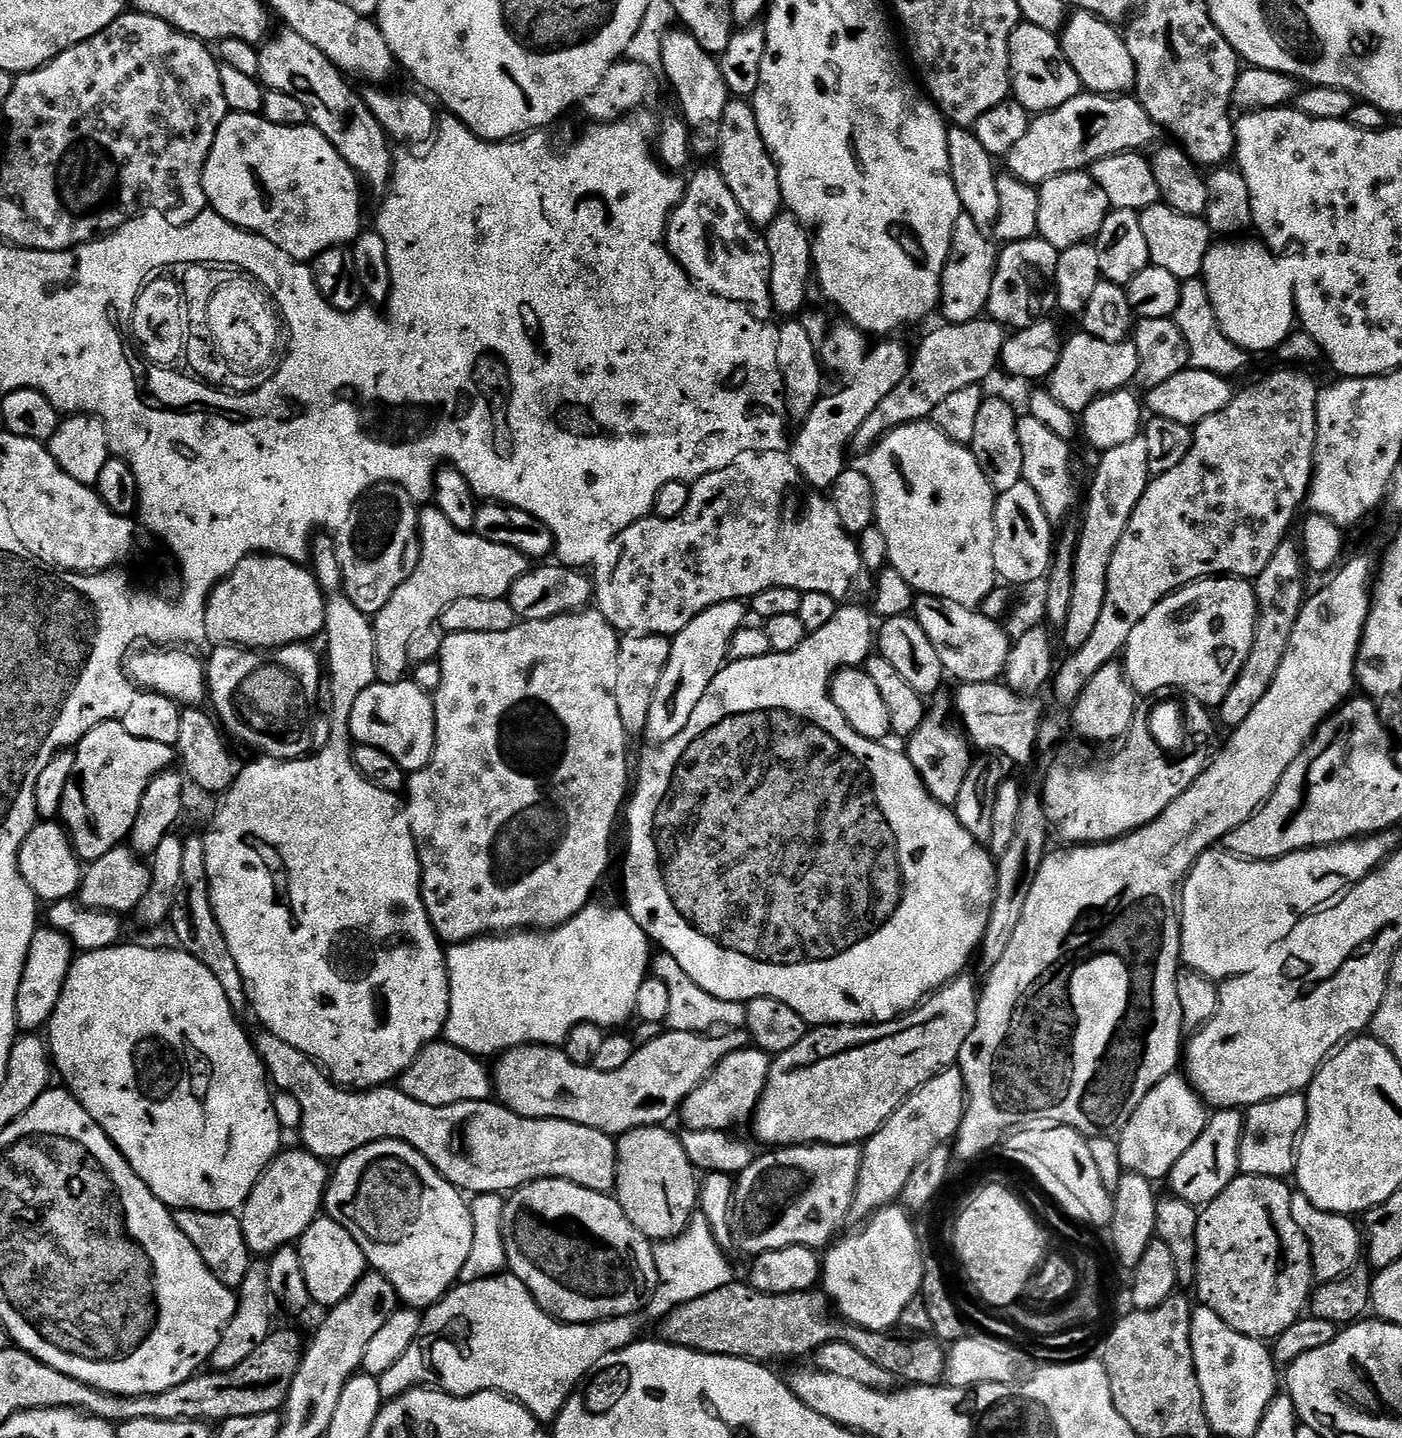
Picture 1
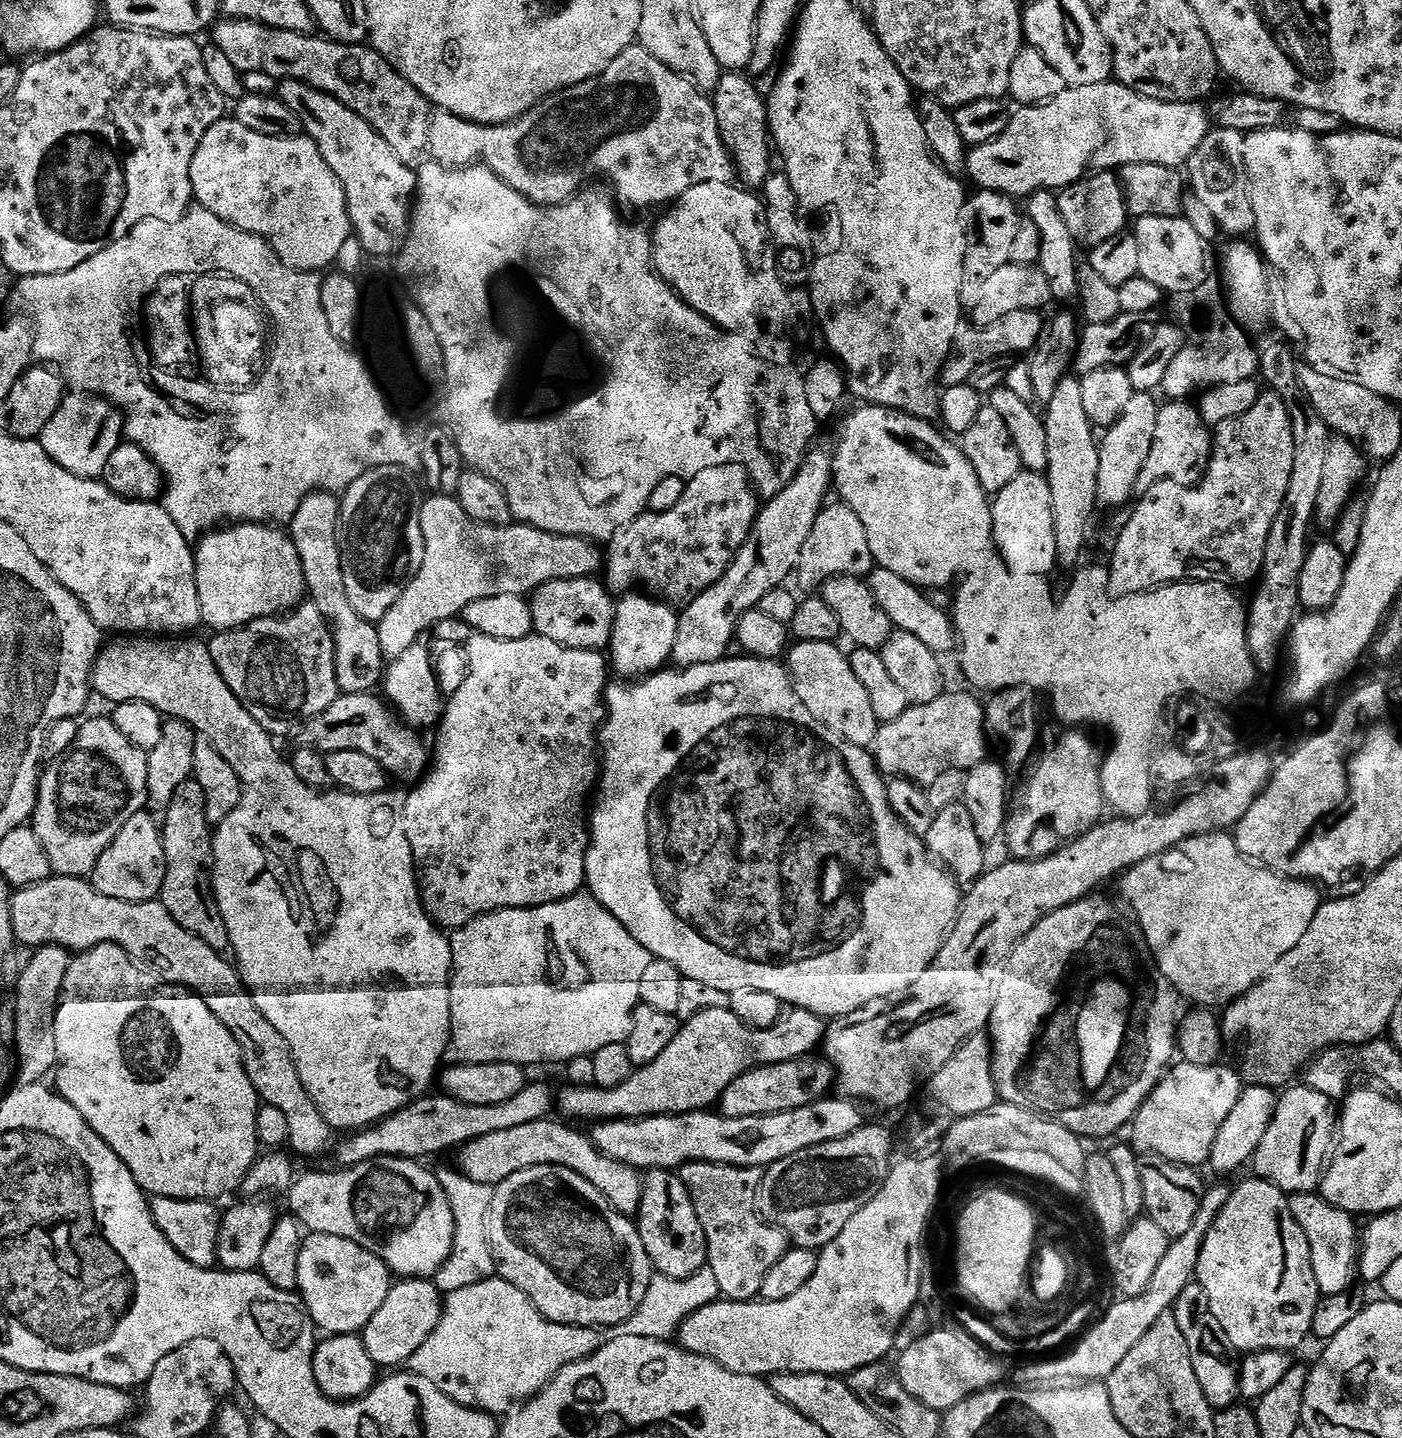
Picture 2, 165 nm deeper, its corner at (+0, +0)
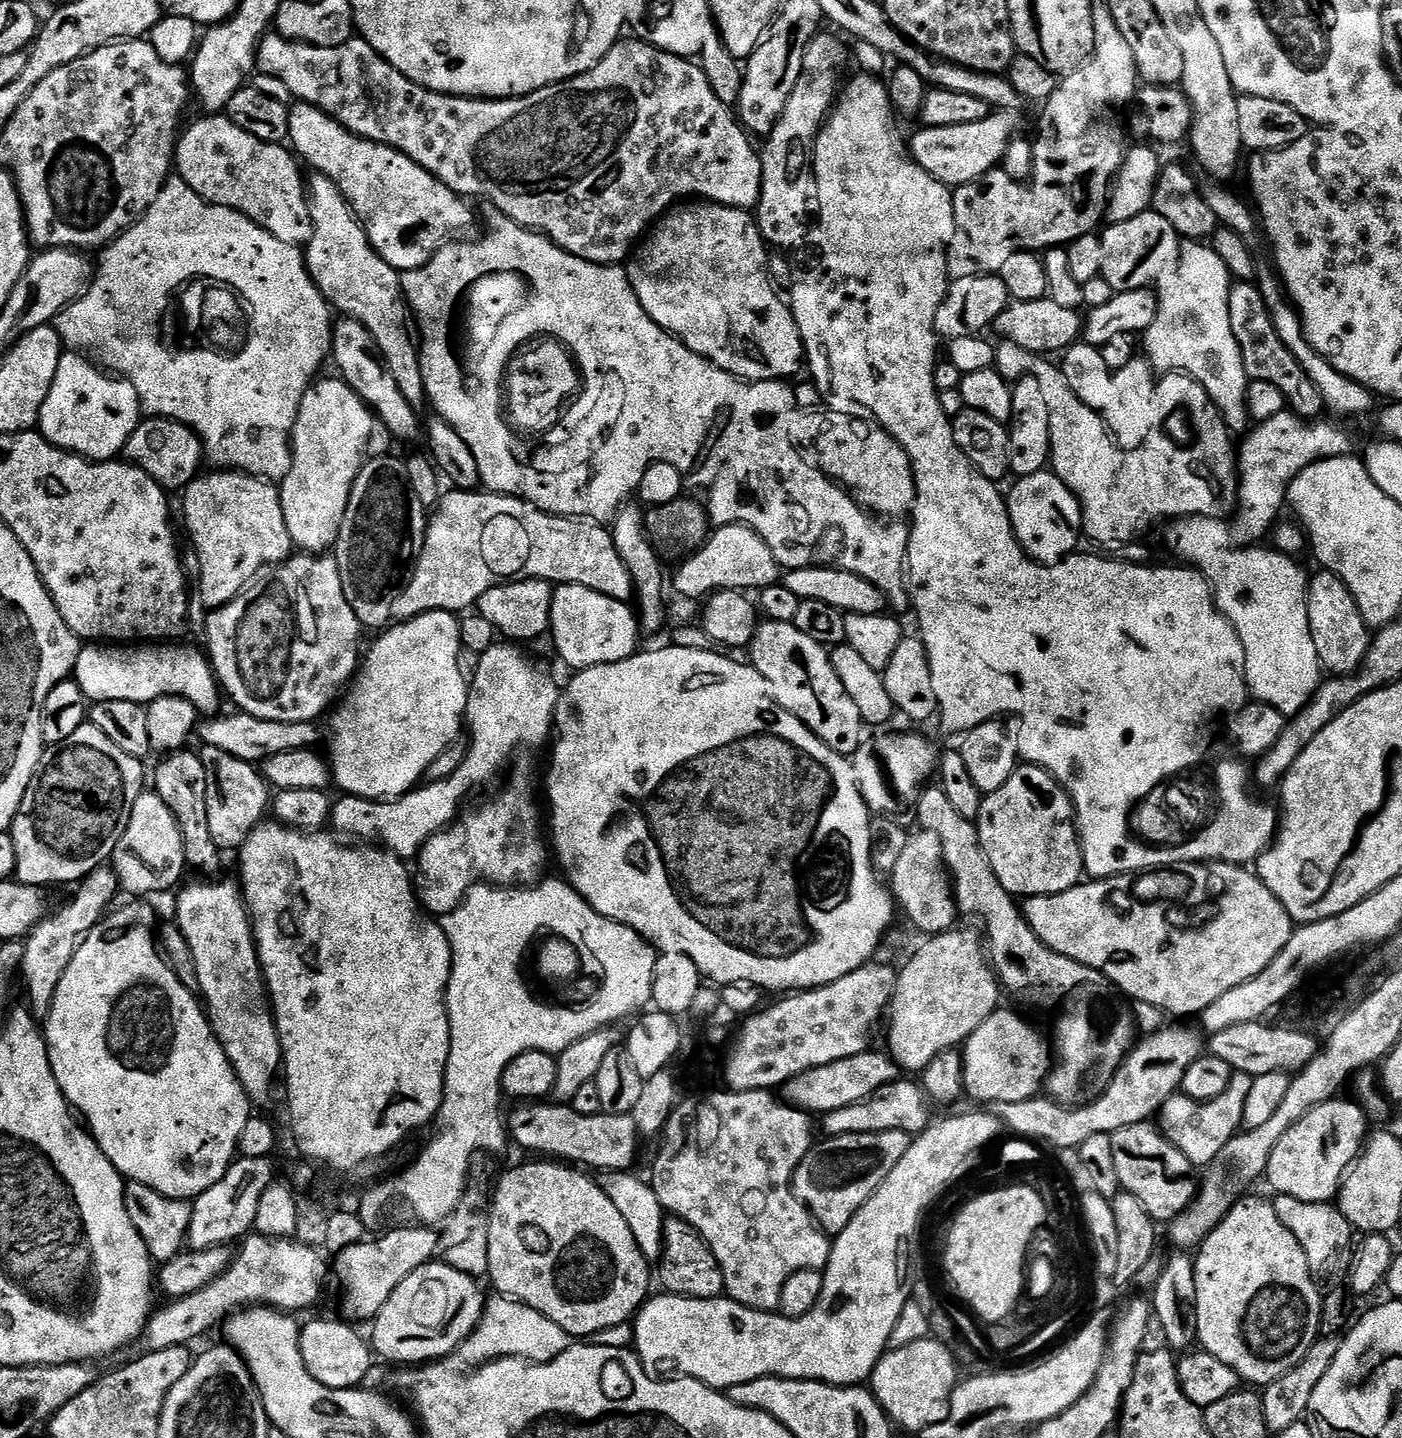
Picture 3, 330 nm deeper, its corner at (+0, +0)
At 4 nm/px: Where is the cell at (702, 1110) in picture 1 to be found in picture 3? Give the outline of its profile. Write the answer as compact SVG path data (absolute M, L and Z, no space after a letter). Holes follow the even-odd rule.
M869 1050L854 1054L854 1058L842 1058L838 1062L830 1062L830 1066L818 1066L790 1078L782 1085L782 1099L792 1108L809 1114L823 1114L830 1110L842 1110L842 1106L861 1104L897 1079L898 1069L891 1055L884 1050Z

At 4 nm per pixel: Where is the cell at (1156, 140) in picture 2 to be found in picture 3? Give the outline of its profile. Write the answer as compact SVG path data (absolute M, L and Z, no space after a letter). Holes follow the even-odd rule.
M993 111L982 122L966 122L966 126L921 127L916 137L911 137L912 156L938 182L949 186L969 184L993 171L1001 163L1013 137L1021 130L1020 112Z

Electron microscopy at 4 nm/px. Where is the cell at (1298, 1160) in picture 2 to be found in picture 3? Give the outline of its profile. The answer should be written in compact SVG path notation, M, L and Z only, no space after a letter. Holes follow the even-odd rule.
M1333 1098L1314 1106L1282 1134L1278 1146L1274 1146L1274 1154L1270 1154L1266 1173L1273 1193L1319 1204L1337 1199L1340 1185L1348 1169L1356 1163L1370 1132L1370 1120L1363 1107L1340 1099Z

